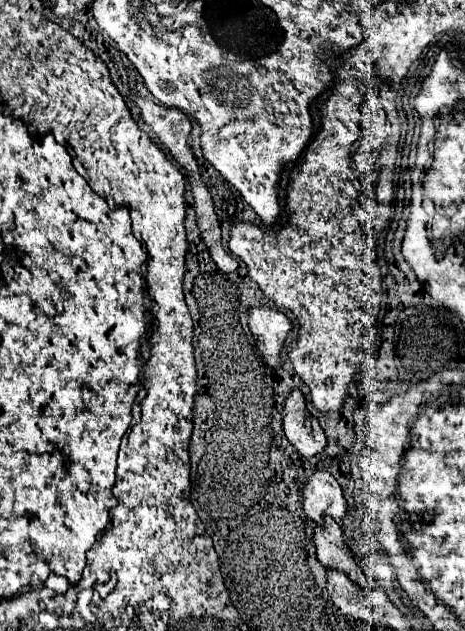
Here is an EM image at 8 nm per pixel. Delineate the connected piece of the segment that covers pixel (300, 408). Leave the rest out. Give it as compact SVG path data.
M297 389L287 397L283 429L287 439L303 457L315 457L327 447L327 439L319 421L307 411L307 401Z

